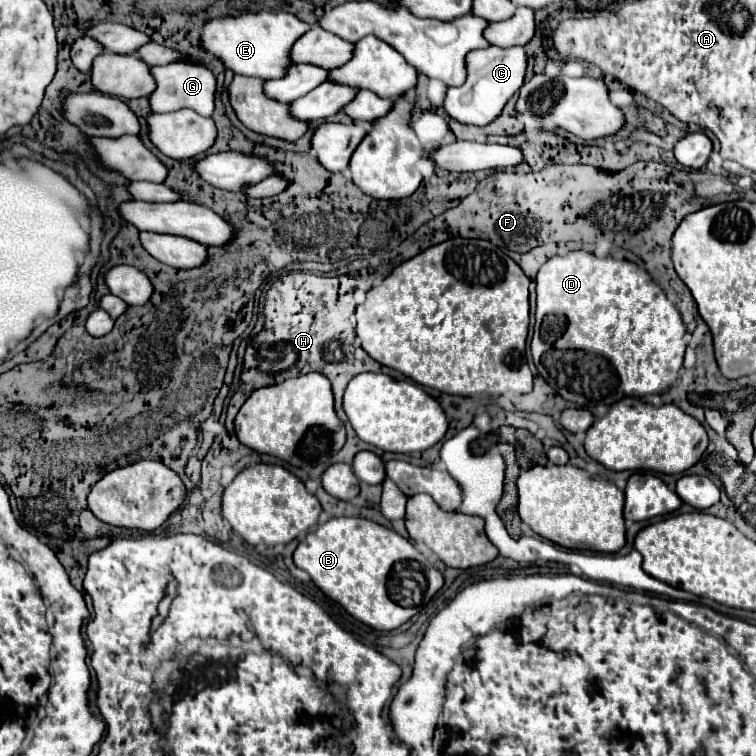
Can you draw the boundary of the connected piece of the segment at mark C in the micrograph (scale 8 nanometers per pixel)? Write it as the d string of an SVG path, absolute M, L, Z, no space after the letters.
M488 46L484 50L472 50L466 58L468 64L466 82L458 88L448 88L444 110L448 112L448 116L452 116L462 124L474 124L474 126L490 124L504 110L506 102L522 88L526 60L528 56L522 46L512 46L512 48Z

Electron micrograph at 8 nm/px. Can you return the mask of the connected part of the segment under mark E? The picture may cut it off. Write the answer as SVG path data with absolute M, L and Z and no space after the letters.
M258 12L258 14L242 14L238 18L216 18L210 20L202 30L202 46L220 58L226 68L234 70L242 76L256 76L264 80L282 78L290 60L290 46L306 32L310 26L288 12Z

